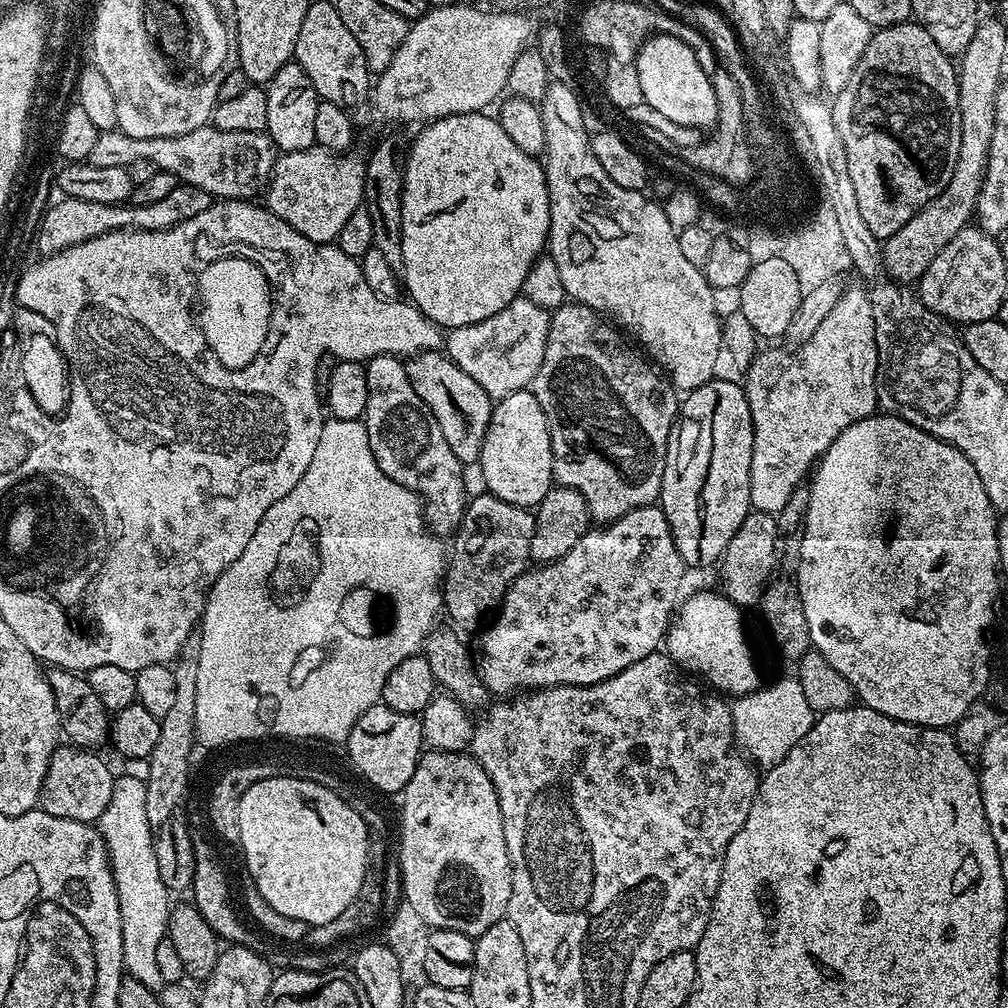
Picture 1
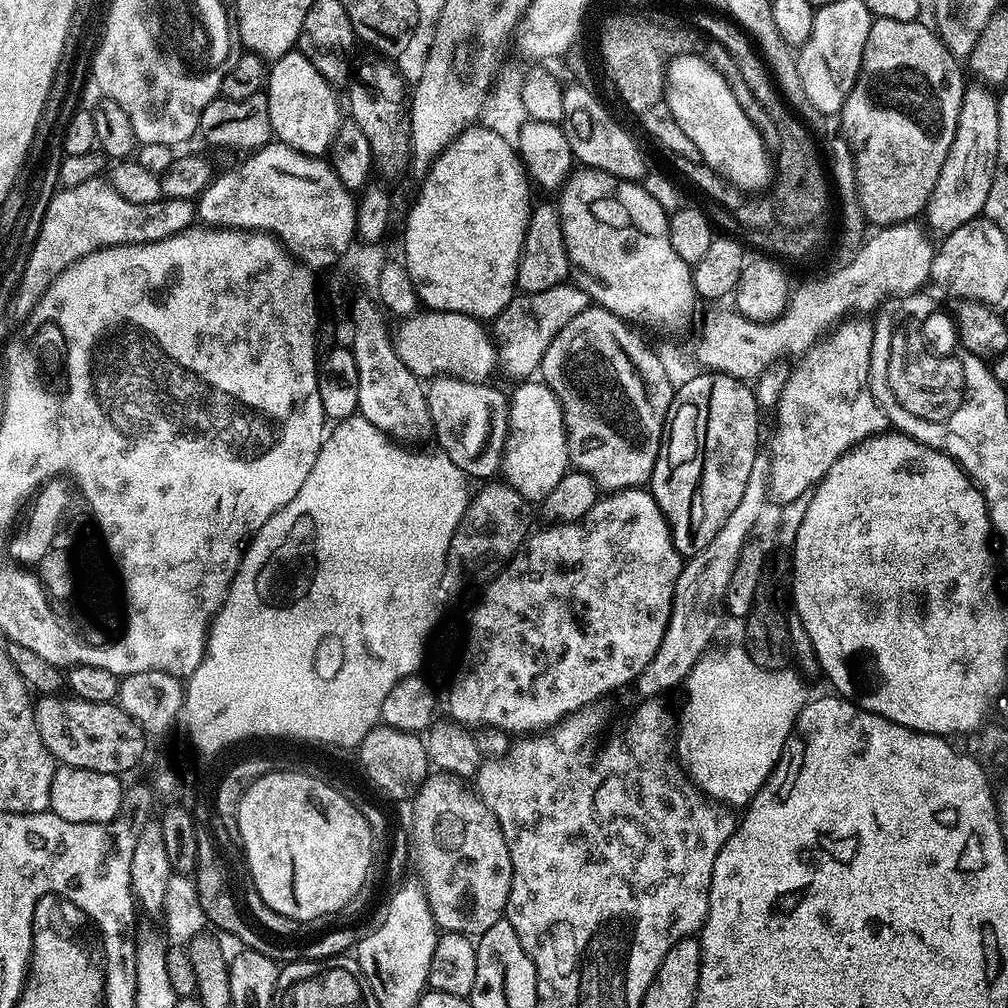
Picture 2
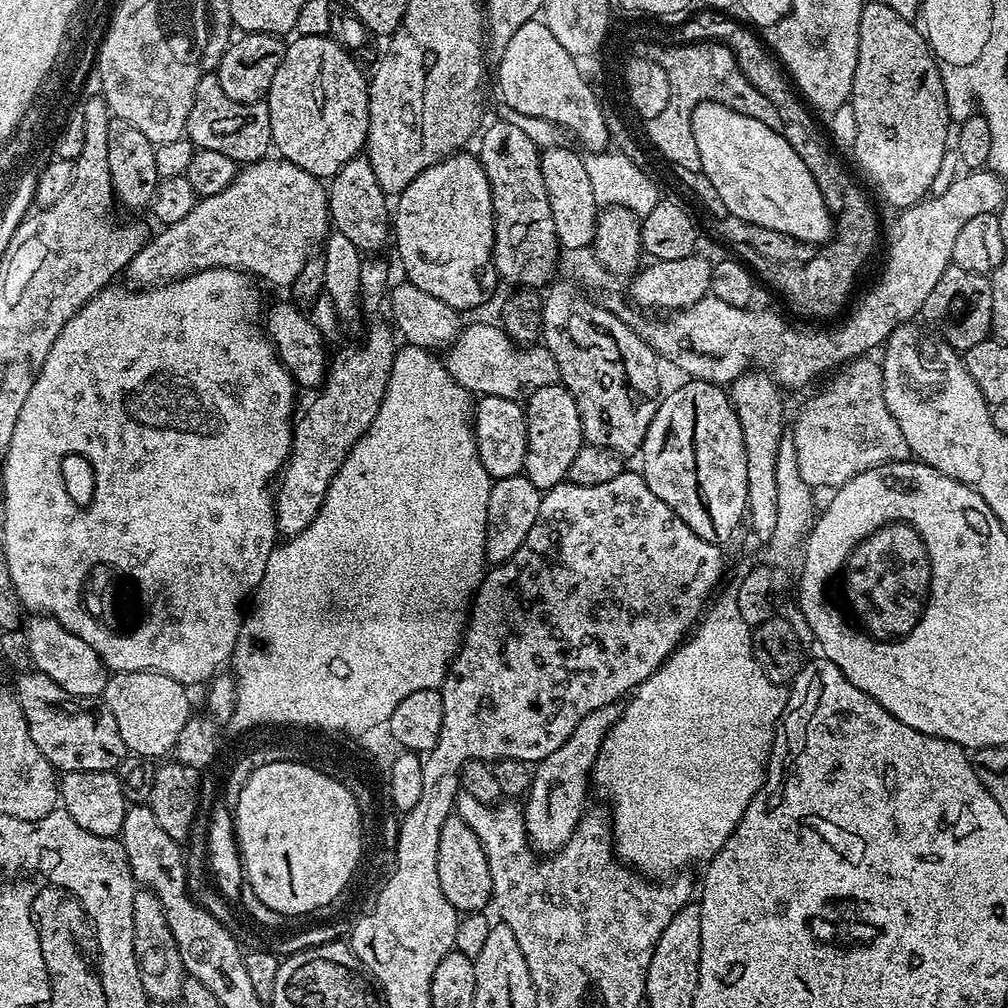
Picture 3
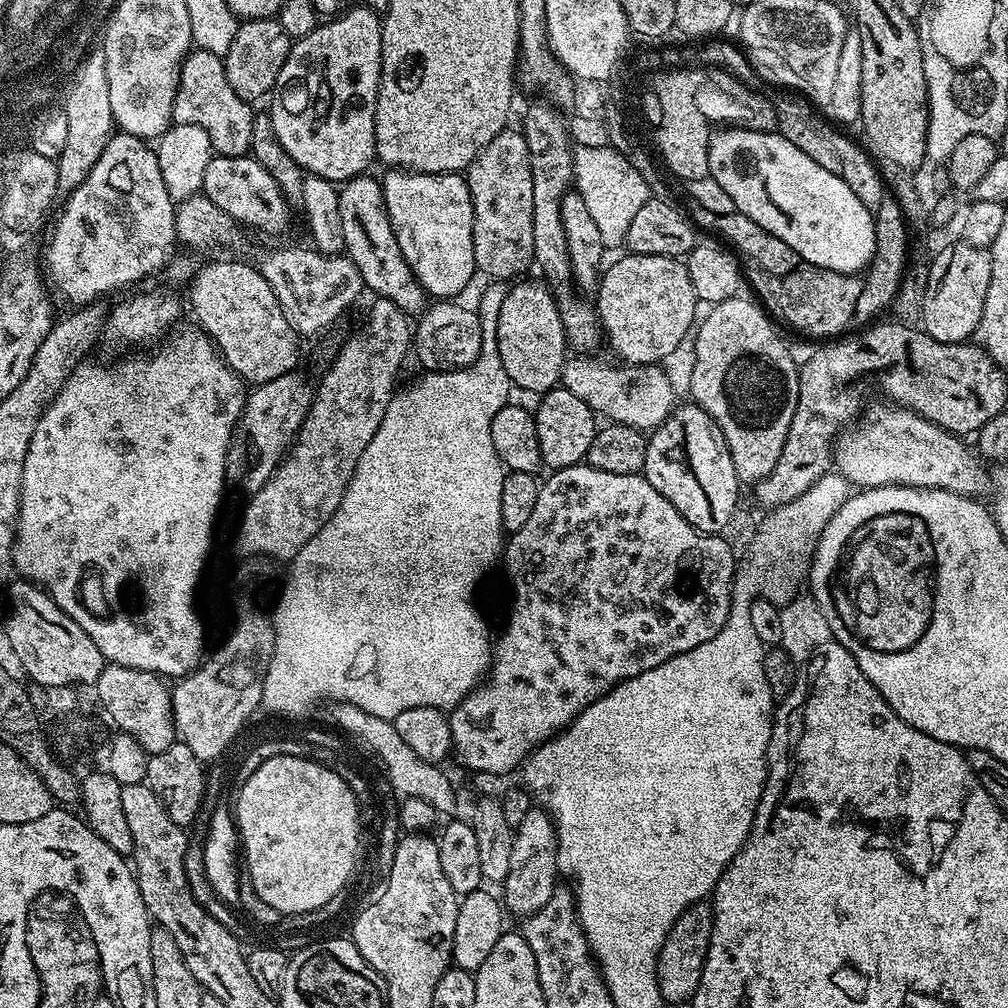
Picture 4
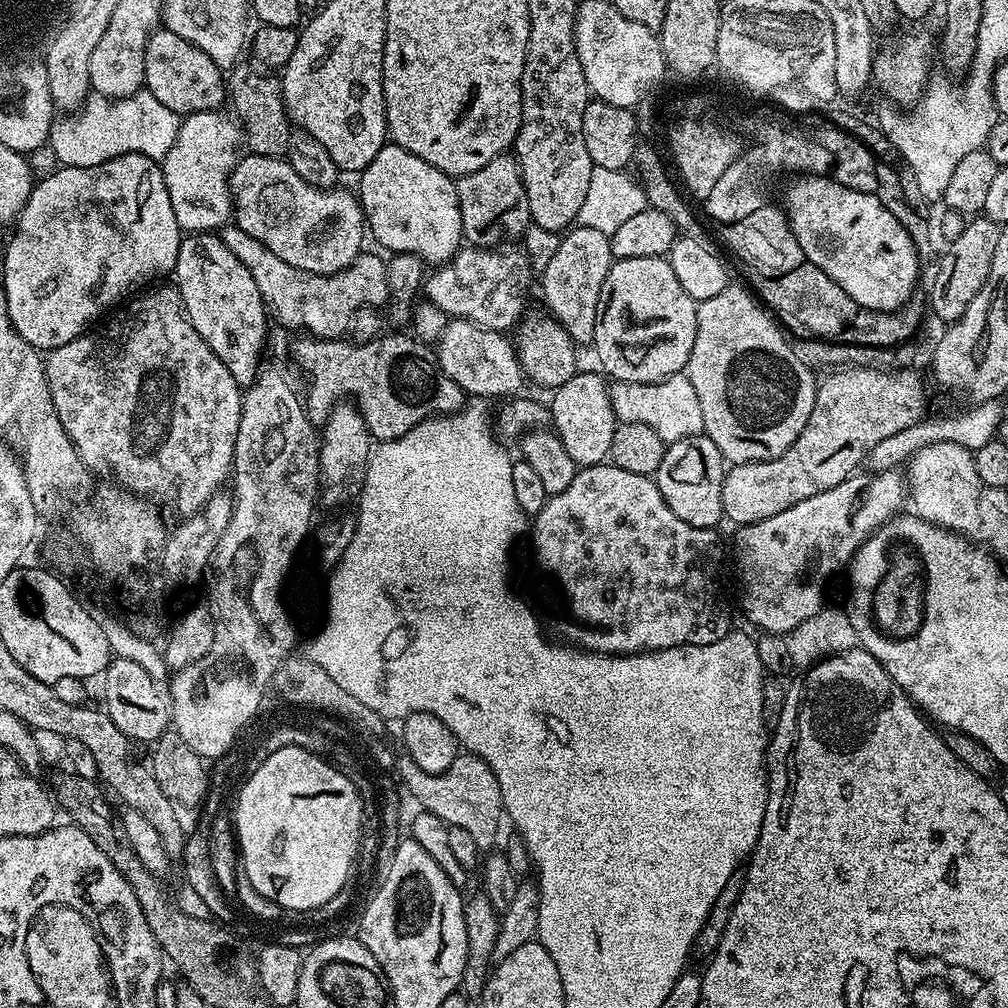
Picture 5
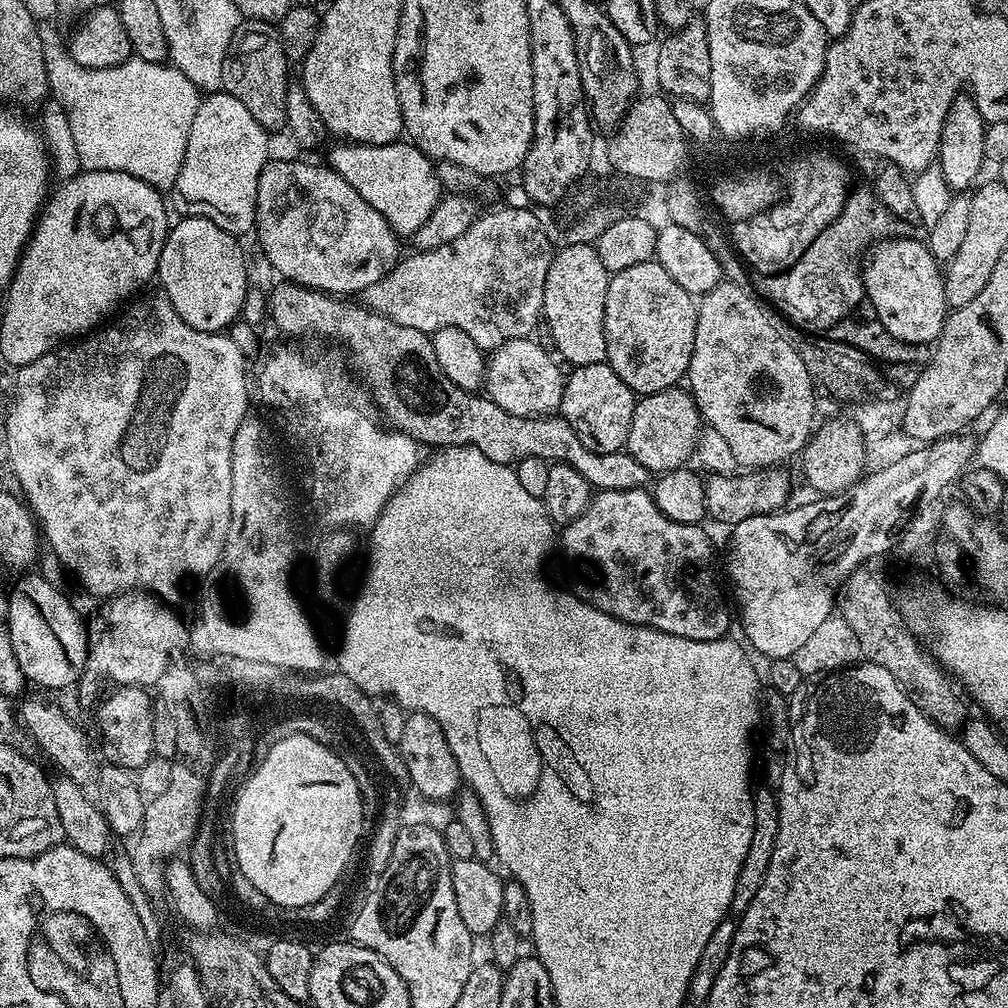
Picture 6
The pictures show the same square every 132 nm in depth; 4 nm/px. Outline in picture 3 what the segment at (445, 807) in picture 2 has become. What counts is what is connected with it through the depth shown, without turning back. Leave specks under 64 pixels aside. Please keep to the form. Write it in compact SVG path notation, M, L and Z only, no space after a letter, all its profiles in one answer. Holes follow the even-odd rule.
M455 814L446 818L442 834L438 834L438 886L442 886L446 902L450 902L460 914L483 913L492 900L490 866L482 842L478 842L478 834L474 834L474 830Z

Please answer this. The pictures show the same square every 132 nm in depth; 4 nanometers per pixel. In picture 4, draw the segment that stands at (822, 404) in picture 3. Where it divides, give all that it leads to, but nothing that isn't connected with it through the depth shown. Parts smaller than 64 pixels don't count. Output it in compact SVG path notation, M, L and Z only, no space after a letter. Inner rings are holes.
M887 407L874 409L864 421L861 419L855 426L849 427L834 445L835 467L852 486L860 490L881 488L887 484L901 484L907 488L941 488L971 498L983 497L982 494L987 488L989 491L990 476L989 473L988 476L984 473L985 465L977 459L969 445L969 449L964 445L967 443L961 437L939 428L938 425L932 424L916 412L909 411L908 408Z

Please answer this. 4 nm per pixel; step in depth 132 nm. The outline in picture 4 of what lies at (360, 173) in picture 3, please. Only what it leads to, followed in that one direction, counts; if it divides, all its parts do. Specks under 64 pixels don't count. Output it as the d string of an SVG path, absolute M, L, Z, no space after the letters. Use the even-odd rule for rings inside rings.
M372 174L355 176L339 189L339 194L338 214L342 214L344 252L348 259L354 262L354 266L358 266L358 274L362 274L365 289L369 293L372 291L377 297L394 302L409 318L419 317L428 307L430 297L398 246L394 226L384 209L384 189L381 181L377 177L375 180Z

